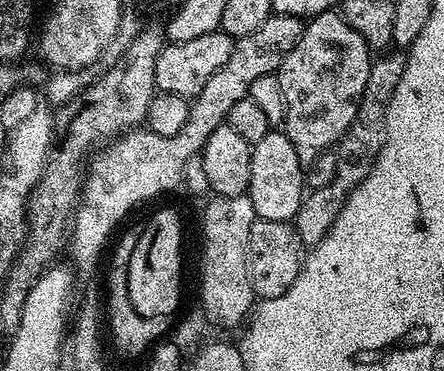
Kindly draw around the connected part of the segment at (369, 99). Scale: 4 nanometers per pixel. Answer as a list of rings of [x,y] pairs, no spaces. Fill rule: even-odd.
[[[392,50],[381,58],[373,59],[370,78],[366,78],[366,90],[362,90],[362,98],[358,106],[356,121],[346,130],[340,143],[335,145],[334,154],[338,158],[338,170],[334,170],[334,182],[325,188],[316,186],[309,191],[300,203],[300,209],[294,221],[300,239],[305,245],[315,246],[330,230],[330,226],[338,218],[342,206],[348,201],[348,195],[370,174],[374,162],[384,145],[384,123],[386,110],[390,106],[390,98],[394,98],[394,90],[398,82],[402,82],[405,53]],[[394,51],[394,52],[392,52]],[[392,52],[392,53],[391,53]]]

